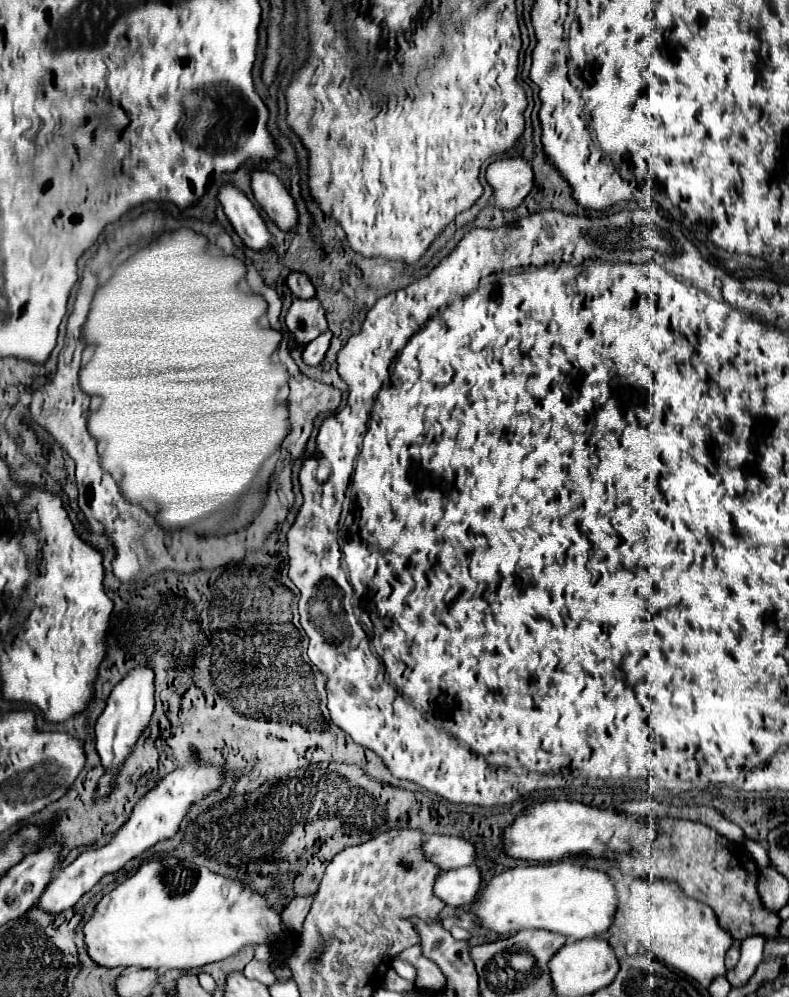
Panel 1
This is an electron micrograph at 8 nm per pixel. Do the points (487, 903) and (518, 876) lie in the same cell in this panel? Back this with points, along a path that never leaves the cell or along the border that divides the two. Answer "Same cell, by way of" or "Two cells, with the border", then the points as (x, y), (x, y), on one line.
Same cell, by way of (490, 905)

